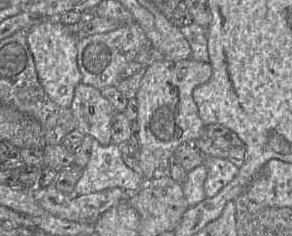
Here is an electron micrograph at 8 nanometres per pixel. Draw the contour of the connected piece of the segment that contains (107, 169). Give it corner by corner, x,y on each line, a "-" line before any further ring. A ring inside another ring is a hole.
93,138
90,159
69,196
74,198
114,187
137,193
142,186
142,174
124,163
119,145
111,142
103,146

